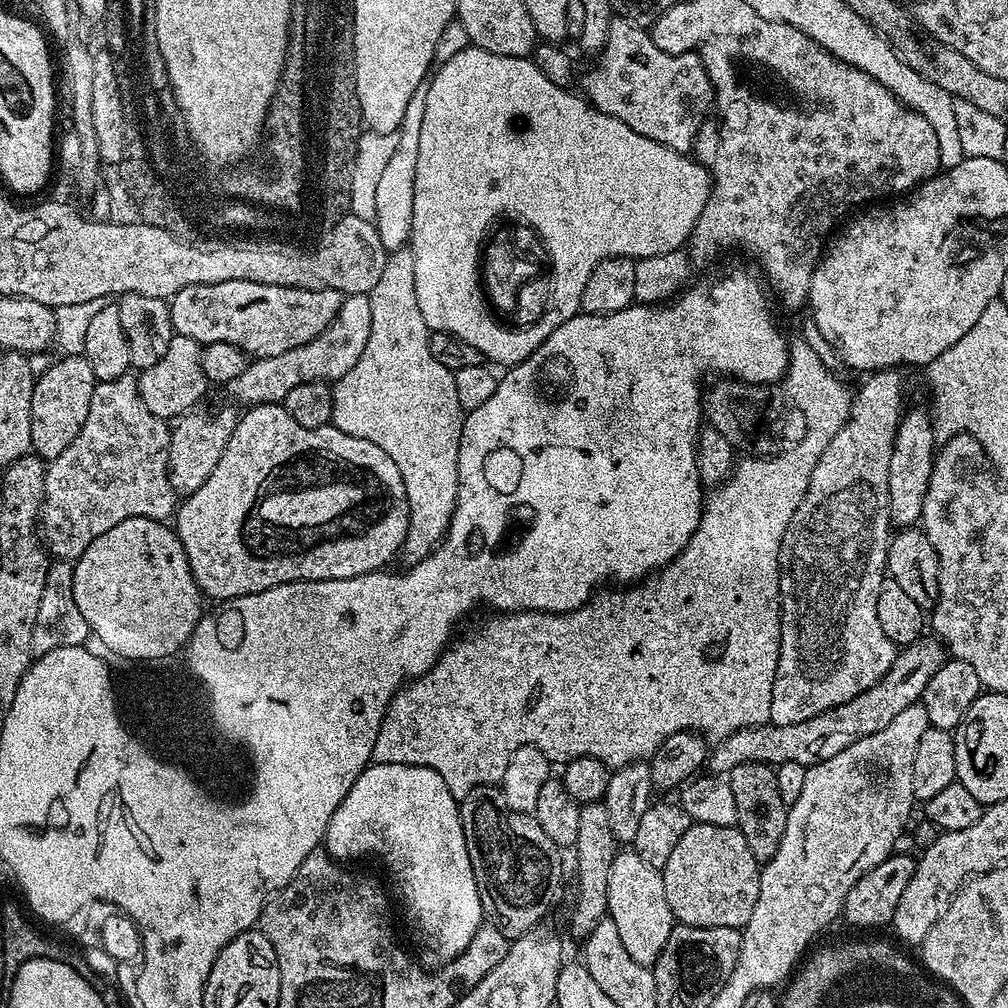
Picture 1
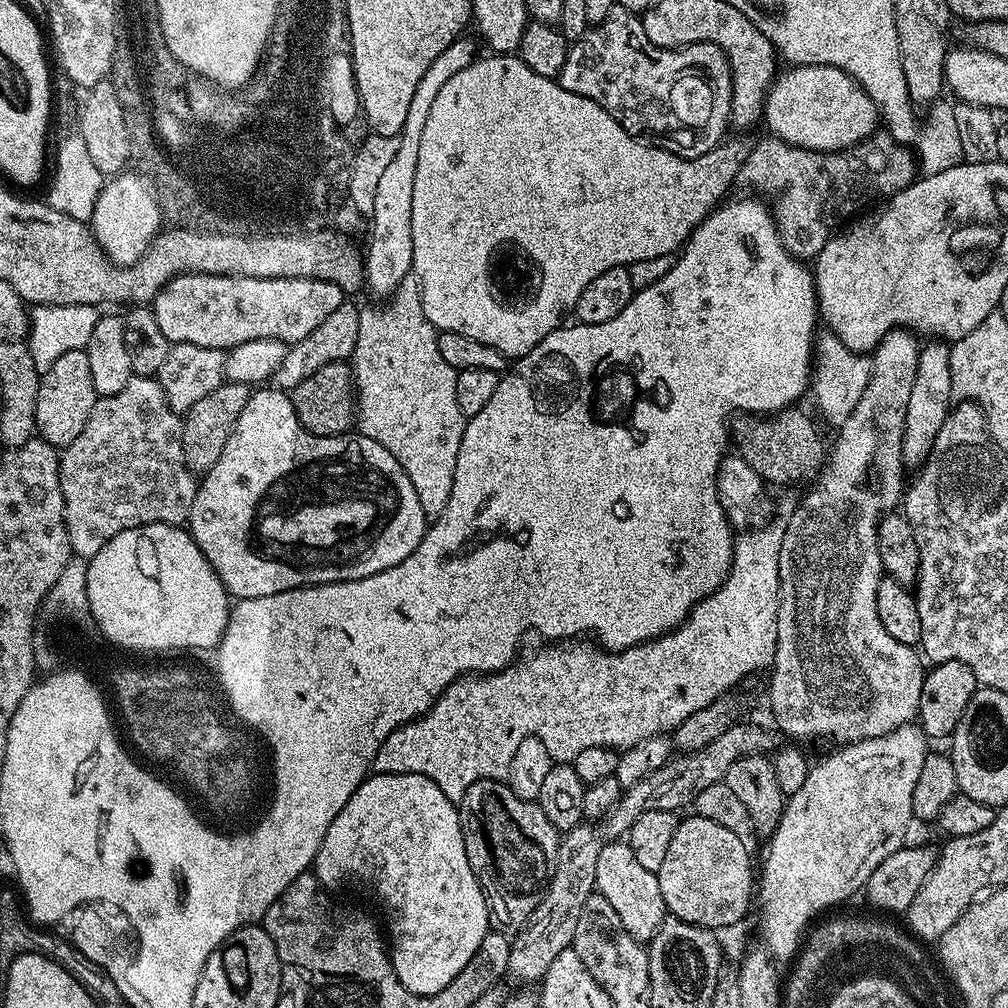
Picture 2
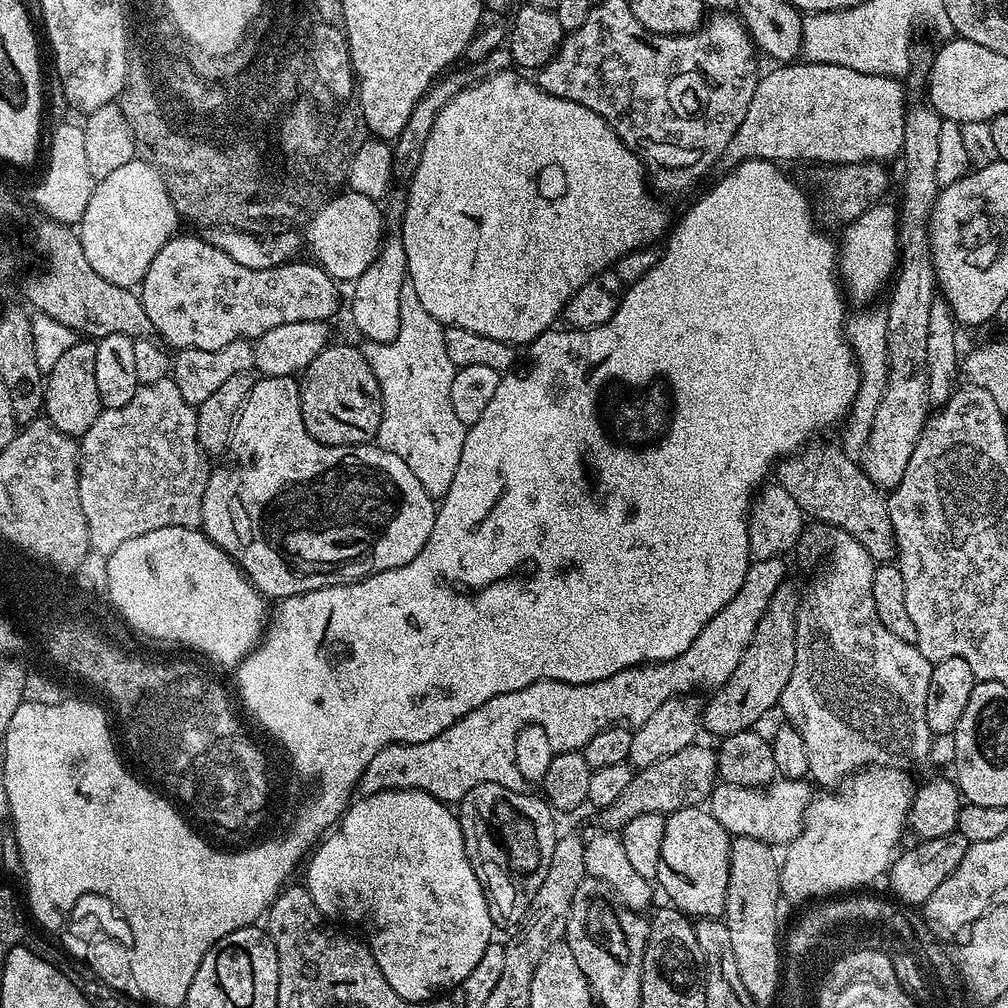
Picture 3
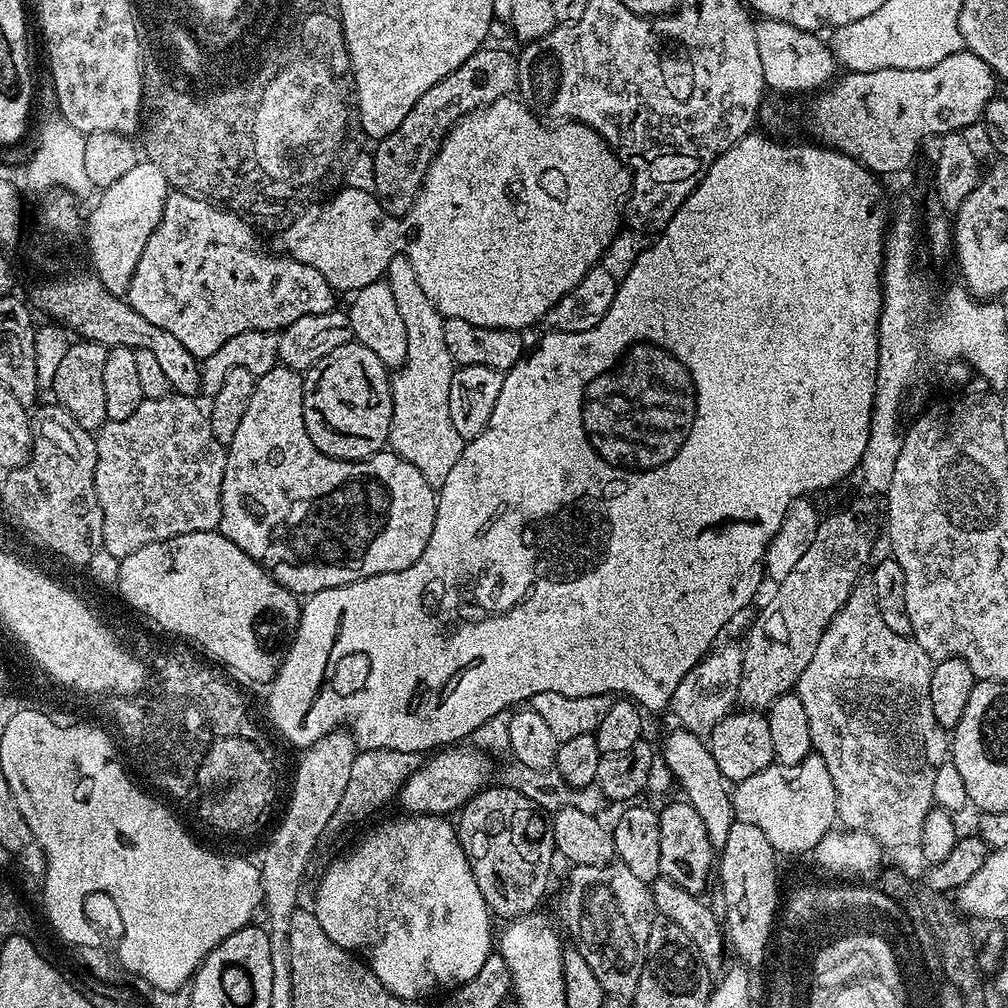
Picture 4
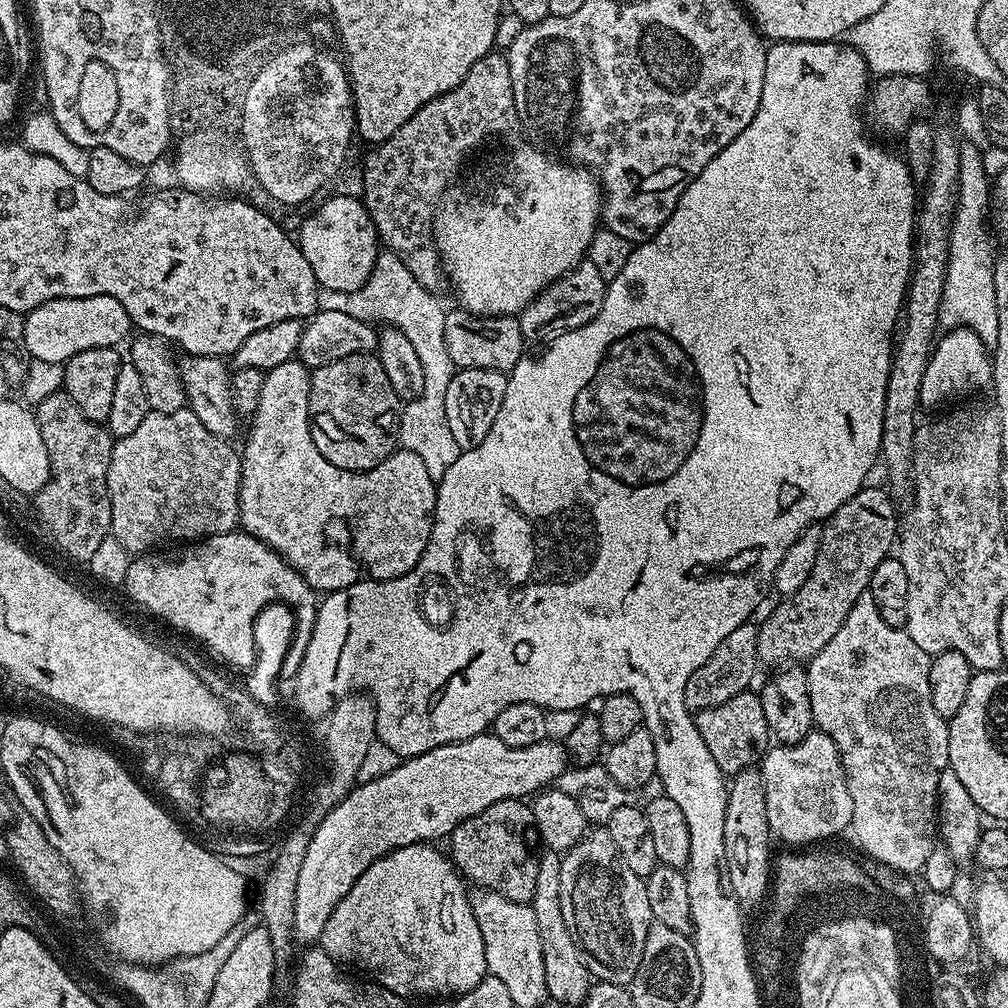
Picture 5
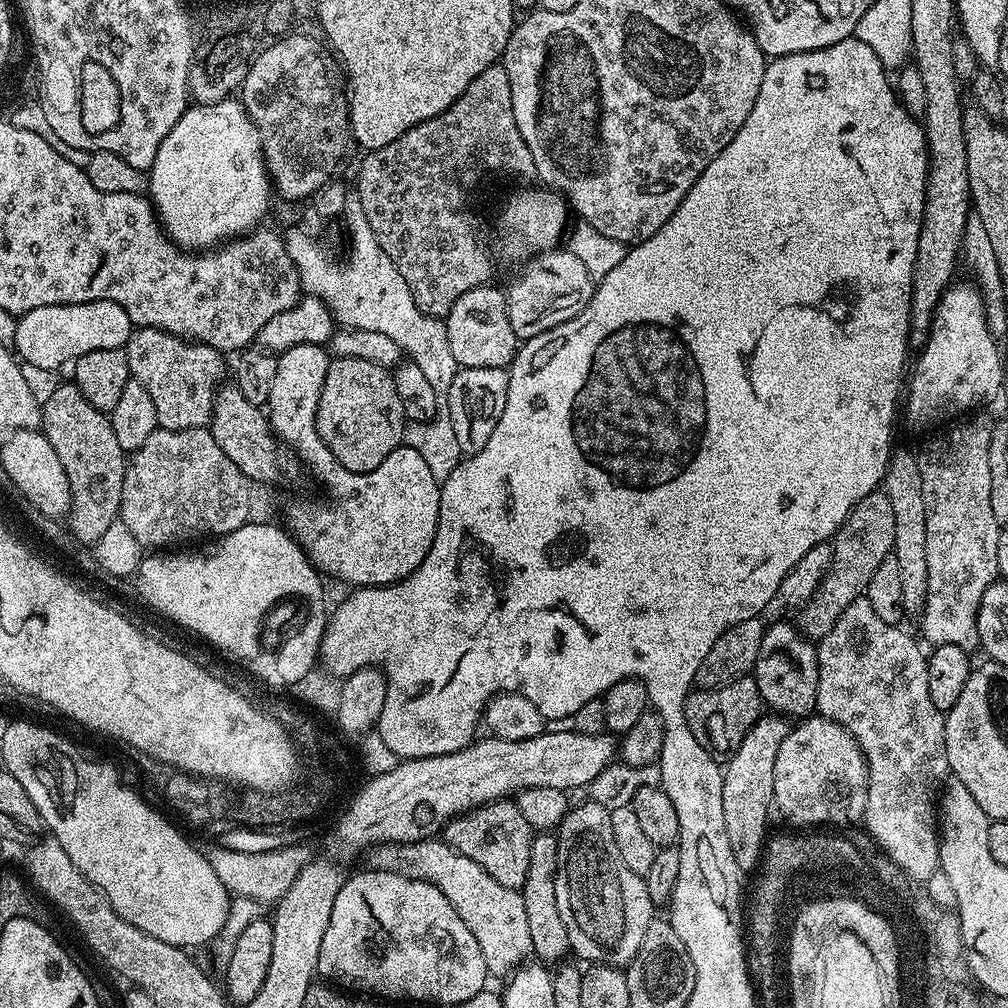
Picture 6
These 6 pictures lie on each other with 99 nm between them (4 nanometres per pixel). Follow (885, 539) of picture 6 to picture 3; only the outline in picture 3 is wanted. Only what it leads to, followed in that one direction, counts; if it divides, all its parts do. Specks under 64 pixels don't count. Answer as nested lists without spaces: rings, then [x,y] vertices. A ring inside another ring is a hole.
[[[785,582],[774,590],[770,598],[770,606],[762,614],[762,618],[756,623],[754,638],[750,646],[742,654],[742,662],[734,666],[734,674],[725,684],[720,685],[711,693],[708,706],[702,710],[702,728],[713,732],[716,738],[733,736],[739,732],[746,732],[757,727],[756,723],[767,714],[771,708],[775,709],[782,698],[782,690],[786,688],[786,682],[790,680],[790,673],[794,670],[794,650],[796,649],[796,607],[800,604],[801,593],[791,582]]]

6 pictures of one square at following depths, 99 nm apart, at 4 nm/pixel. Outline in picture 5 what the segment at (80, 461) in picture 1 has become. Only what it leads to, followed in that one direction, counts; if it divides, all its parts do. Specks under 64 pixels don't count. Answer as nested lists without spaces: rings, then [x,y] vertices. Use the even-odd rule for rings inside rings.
[[[185,406],[173,412],[154,412],[149,410],[142,423],[131,434],[119,437],[112,445],[110,454],[110,470],[108,471],[108,493],[110,494],[110,518],[112,519],[111,539],[122,542],[122,546],[129,554],[144,554],[155,544],[164,544],[167,540],[192,540],[188,542],[200,542],[209,536],[224,536],[227,532],[237,531],[240,522],[240,452],[232,449],[229,441],[218,438],[198,422],[198,418],[192,409]]]

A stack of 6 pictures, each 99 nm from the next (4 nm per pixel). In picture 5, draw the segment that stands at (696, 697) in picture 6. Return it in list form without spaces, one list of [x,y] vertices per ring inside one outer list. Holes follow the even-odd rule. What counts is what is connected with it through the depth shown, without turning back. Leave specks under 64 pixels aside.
[[[755,691],[734,694],[730,702],[722,702],[722,706],[710,706],[697,712],[694,719],[698,734],[702,734],[702,742],[706,742],[706,750],[710,750],[714,762],[718,762],[718,770],[722,770],[725,777],[737,776],[739,772],[759,765],[770,747],[766,713],[762,711],[762,702]]]

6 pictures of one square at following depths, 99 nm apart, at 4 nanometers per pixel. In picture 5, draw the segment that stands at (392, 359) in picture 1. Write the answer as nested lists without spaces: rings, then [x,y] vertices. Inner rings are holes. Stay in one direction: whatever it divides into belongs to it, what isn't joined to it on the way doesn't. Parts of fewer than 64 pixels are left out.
[[[381,251],[376,257],[376,264],[368,275],[368,281],[357,292],[324,292],[322,296],[323,310],[342,310],[359,320],[377,322],[384,320],[385,325],[400,328],[410,338],[410,343],[418,353],[422,362],[424,389],[417,400],[407,401],[400,414],[400,435],[398,444],[405,452],[418,454],[430,473],[430,478],[439,481],[454,466],[462,449],[454,442],[454,434],[450,434],[450,422],[446,422],[446,386],[450,382],[454,365],[450,358],[450,350],[446,350],[446,334],[444,318],[446,308],[440,305],[441,297],[435,292],[428,292],[406,270],[406,266],[393,252]]]

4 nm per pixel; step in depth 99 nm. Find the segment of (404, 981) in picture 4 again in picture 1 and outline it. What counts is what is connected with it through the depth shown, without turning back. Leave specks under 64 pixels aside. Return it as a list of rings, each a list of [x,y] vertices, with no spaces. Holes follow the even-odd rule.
[[[369,764],[362,770],[362,774],[358,774],[354,786],[350,786],[346,798],[342,798],[338,810],[334,810],[322,844],[328,855],[337,862],[377,860],[388,871],[389,878],[396,883],[396,888],[400,891],[401,898],[404,899],[404,912],[408,915],[413,930],[416,931],[417,942],[436,959],[436,962],[447,962],[453,960],[458,954],[462,954],[462,950],[470,944],[470,938],[474,938],[474,934],[480,929],[480,925],[485,919],[478,886],[474,882],[474,870],[470,866],[470,854],[466,850],[466,838],[462,834],[460,805],[454,798],[454,794],[450,794],[450,786],[446,786],[446,782],[442,782],[442,774],[438,774],[438,770],[430,770],[426,766],[414,766],[413,764]]]

